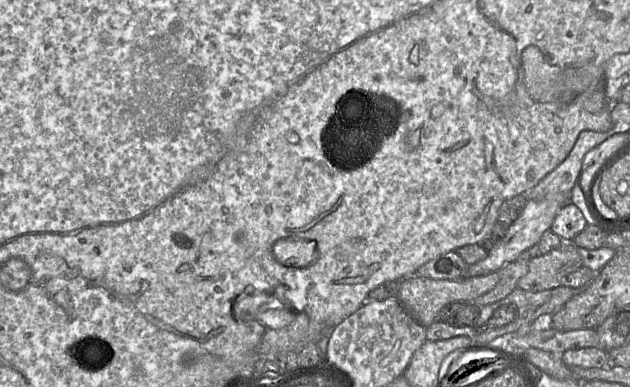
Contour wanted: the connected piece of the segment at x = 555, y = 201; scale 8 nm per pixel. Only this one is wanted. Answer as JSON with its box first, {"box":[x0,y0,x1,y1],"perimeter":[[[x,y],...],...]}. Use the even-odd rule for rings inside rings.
{"box":[467,195,568,277],"perimeter":[[[554,195],[543,200],[528,199],[520,216],[509,225],[505,236],[495,242],[493,248],[488,252],[487,257],[469,265],[467,277],[498,272],[506,264],[516,261],[524,250],[538,244],[543,233],[551,228],[558,211],[568,202],[568,195]]]}

